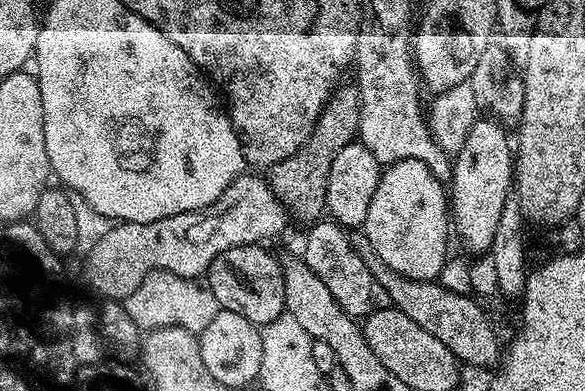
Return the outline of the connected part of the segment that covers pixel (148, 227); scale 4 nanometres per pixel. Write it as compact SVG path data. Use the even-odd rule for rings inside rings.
M244 172L233 180L233 184L229 184L229 188L225 188L225 192L221 192L219 199L205 208L201 208L200 210L190 210L189 212L181 212L177 216L165 216L165 220L153 220L149 224L119 222L118 224L112 225L111 230L107 232L95 246L90 247L88 254L91 255L87 258L87 282L93 289L96 290L97 293L103 294L99 296L102 296L104 299L126 300L130 294L142 284L145 278L155 271L167 271L169 273L175 273L179 277L199 280L206 275L208 268L210 268L213 264L213 260L217 260L217 256L221 256L221 252L229 252L229 248L237 248L238 246L253 246L256 244L266 243L266 238L277 237L278 234L286 228L287 222L289 223L288 209L279 201L278 198L276 198L274 192L271 190L268 179L263 176L258 178L255 174Z

